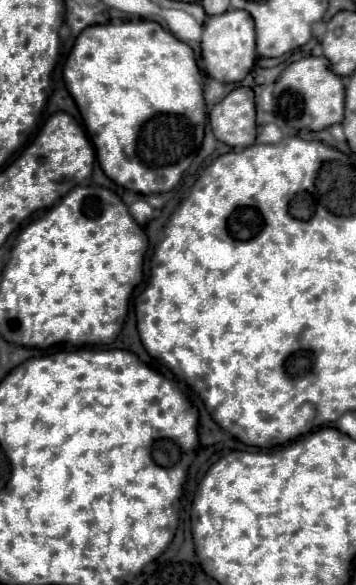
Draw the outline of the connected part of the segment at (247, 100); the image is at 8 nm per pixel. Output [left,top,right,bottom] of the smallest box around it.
[210,88,256,148]

